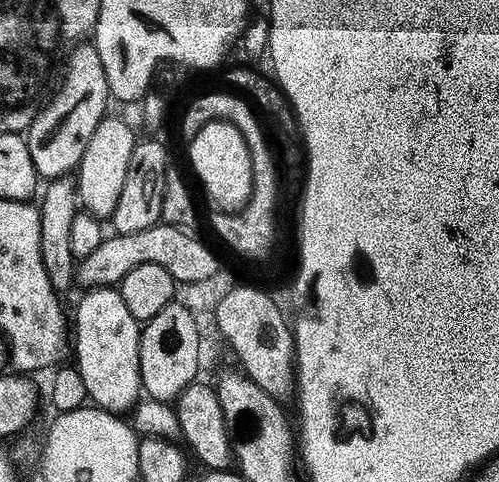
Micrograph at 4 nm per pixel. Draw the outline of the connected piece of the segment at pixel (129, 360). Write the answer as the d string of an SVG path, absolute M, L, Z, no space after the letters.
M90 287L83 293L86 294L79 299L78 310L72 313L72 357L74 353L73 360L80 371L80 376L84 378L84 387L88 387L89 400L99 409L122 415L138 404L142 393L140 347L138 346L140 323L134 318L132 311L124 307L124 299L117 288Z

